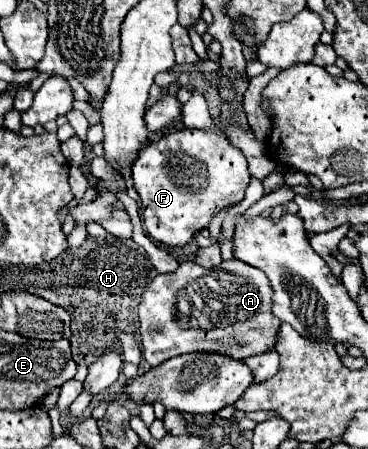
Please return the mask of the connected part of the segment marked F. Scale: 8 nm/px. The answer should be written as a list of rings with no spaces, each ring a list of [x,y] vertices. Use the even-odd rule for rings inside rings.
[[[176,129],[168,131],[168,135],[162,135],[162,139],[158,139],[156,143],[150,143],[140,149],[138,159],[132,165],[132,181],[134,189],[142,199],[140,215],[148,235],[164,245],[186,245],[194,237],[194,233],[208,227],[208,221],[216,211],[244,199],[244,189],[248,187],[250,173],[246,157],[230,145],[224,133]]]

